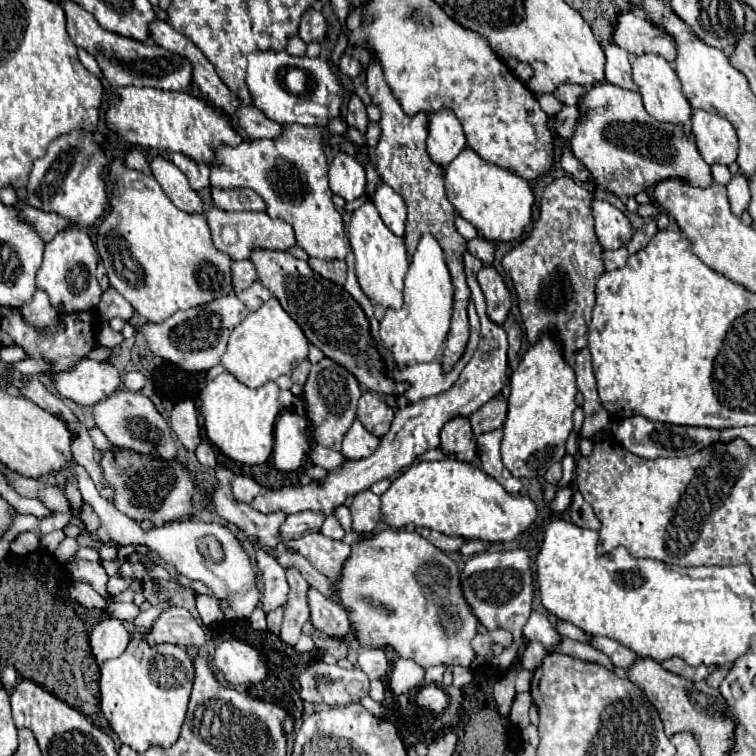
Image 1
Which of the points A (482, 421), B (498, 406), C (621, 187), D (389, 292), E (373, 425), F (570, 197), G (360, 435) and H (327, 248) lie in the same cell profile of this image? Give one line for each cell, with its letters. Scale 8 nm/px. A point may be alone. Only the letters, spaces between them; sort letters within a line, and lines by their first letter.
A B
C
D
E
F
G
H

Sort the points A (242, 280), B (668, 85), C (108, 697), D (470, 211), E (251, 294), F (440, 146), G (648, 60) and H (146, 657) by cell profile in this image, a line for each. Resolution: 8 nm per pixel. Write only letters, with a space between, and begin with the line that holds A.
A
B G
C H
D
E
F

